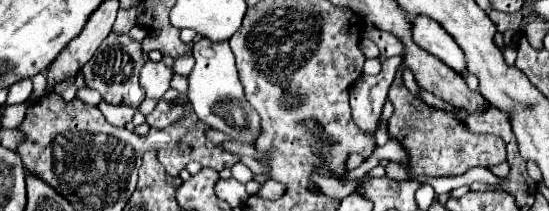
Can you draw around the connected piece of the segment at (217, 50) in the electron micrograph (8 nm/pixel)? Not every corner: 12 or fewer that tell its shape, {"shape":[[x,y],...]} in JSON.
{"shape":[[228,41],[194,43],[188,101],[198,119],[254,143]]}

